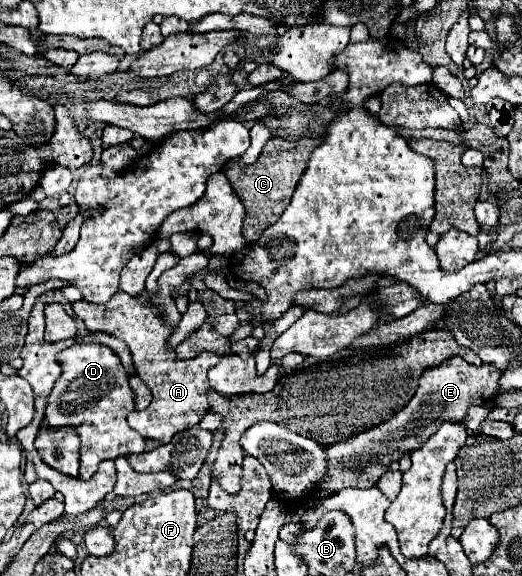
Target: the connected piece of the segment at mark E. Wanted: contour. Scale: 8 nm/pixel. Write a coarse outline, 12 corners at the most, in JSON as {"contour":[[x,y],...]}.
{"contour":[[453,356],[393,418],[329,446],[317,490],[375,486],[443,420],[487,404],[501,370]]}

